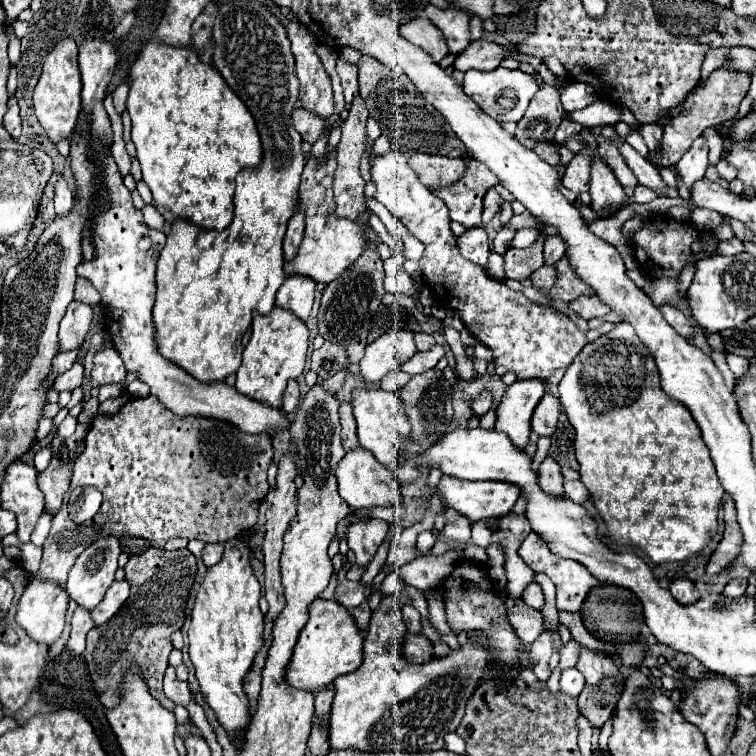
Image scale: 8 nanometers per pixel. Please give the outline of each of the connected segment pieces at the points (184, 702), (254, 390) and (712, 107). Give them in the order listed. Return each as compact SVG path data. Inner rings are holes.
M169 666L167 672L165 672L163 690L165 690L165 696L167 696L169 700L173 700L175 704L185 706L185 708L191 704L191 690L189 690L189 684L177 680L173 666Z
M273 308L271 314L261 316L253 314L253 334L249 344L243 352L243 364L237 370L237 392L259 400L267 406L283 406L283 392L289 380L299 378L305 368L307 358L307 342L309 342L309 330L307 326L297 320L291 312L285 312L281 308Z
M723 66L711 72L709 78L691 96L687 96L681 112L675 118L671 118L671 122L665 126L663 142L661 142L661 160L657 160L657 164L671 168L685 154L691 142L701 136L705 128L719 126L725 120L731 120L737 114L739 102L745 98L749 84L751 84L749 76L733 76L733 72L725 72Z

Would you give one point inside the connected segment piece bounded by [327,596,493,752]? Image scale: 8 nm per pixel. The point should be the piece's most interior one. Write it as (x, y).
(387, 704)

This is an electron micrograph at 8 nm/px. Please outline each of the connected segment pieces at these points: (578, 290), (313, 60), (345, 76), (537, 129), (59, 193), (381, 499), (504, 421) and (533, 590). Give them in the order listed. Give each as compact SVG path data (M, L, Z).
M561 258L555 266L557 266L557 282L549 290L551 298L571 302L581 294L591 294L589 286L583 284L581 280L577 280L577 274L573 270L569 270L569 264L565 264L565 258Z
M291 22L287 26L287 36L295 56L301 108L327 120L333 114L333 90L331 80L315 54L317 38L299 22Z
M339 58L337 60L337 74L341 78L345 102L351 103L359 95L357 66L345 62L343 58Z
M545 84L533 96L523 120L517 124L515 138L525 148L535 148L539 142L553 142L563 116L565 110L559 100L559 90Z
M61 178L55 184L55 214L57 216L67 216L73 208L73 192L67 188L67 182Z
M361 446L353 448L351 452L347 452L341 458L335 476L339 482L341 498L345 498L345 502L355 510L371 508L371 506L401 506L403 504L401 488L393 480L393 472L389 472L389 468L385 468L381 462L377 462L377 458Z
M517 380L507 388L497 408L495 430L507 434L513 446L519 450L525 450L529 444L531 416L543 394L545 384L541 384L541 380Z
M531 582L525 592L523 592L523 602L535 610L541 610L543 608L543 592L541 592L541 586L537 586L537 582Z

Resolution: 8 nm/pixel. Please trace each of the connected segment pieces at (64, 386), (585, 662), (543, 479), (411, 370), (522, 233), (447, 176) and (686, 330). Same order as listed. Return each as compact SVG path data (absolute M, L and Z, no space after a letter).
M75 362L71 366L71 370L67 370L65 374L61 374L55 384L53 384L53 390L57 392L63 392L63 390L73 390L77 386L83 384L83 366L79 362Z
M581 646L579 650L579 662L577 662L577 670L585 676L587 684L585 690L581 692L581 696L577 698L577 706L581 710L581 714L593 724L593 726L603 726L605 720L611 716L611 712L617 706L617 700L623 694L623 686L625 686L625 678L619 672L619 666L615 662L615 656L605 652L605 650L595 650L589 646Z
M545 458L539 466L539 488L553 498L565 498L563 476L559 472L559 464L553 458Z
M433 346L429 352L417 352L413 358L409 358L401 366L401 370L413 376L417 372L423 372L423 368L433 368L439 362L439 358L443 358L443 356L445 356L443 346Z
M521 228L521 230L517 230L517 234L513 238L513 246L515 248L527 248L533 242L537 242L537 238L539 238L539 230L537 228Z
M411 152L409 166L419 180L429 188L449 188L465 174L465 162L461 158L447 158L441 154Z
M661 304L659 310L661 310L663 318L665 318L665 320L667 320L667 322L669 322L681 336L689 336L689 334L693 332L691 322L685 318L685 314L683 314L679 308L669 306L669 304Z

